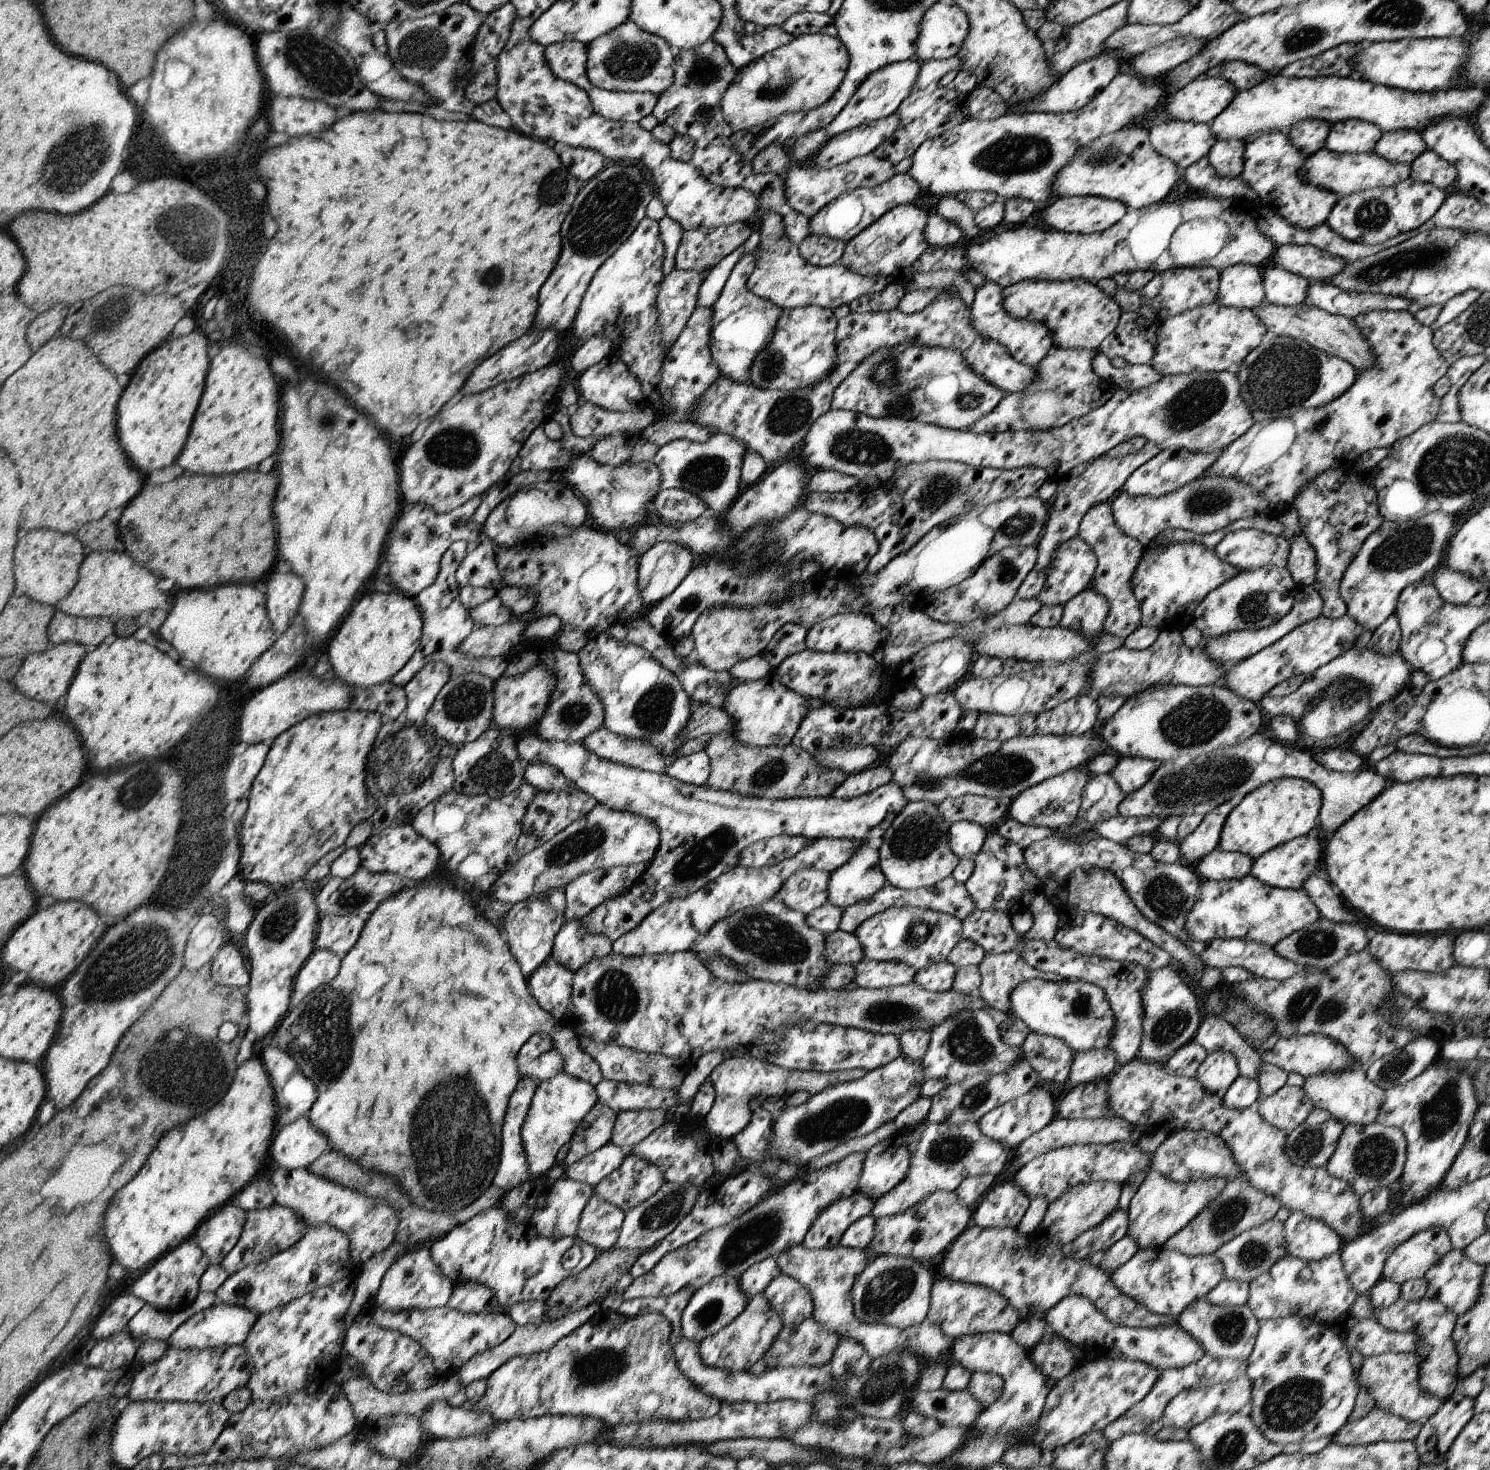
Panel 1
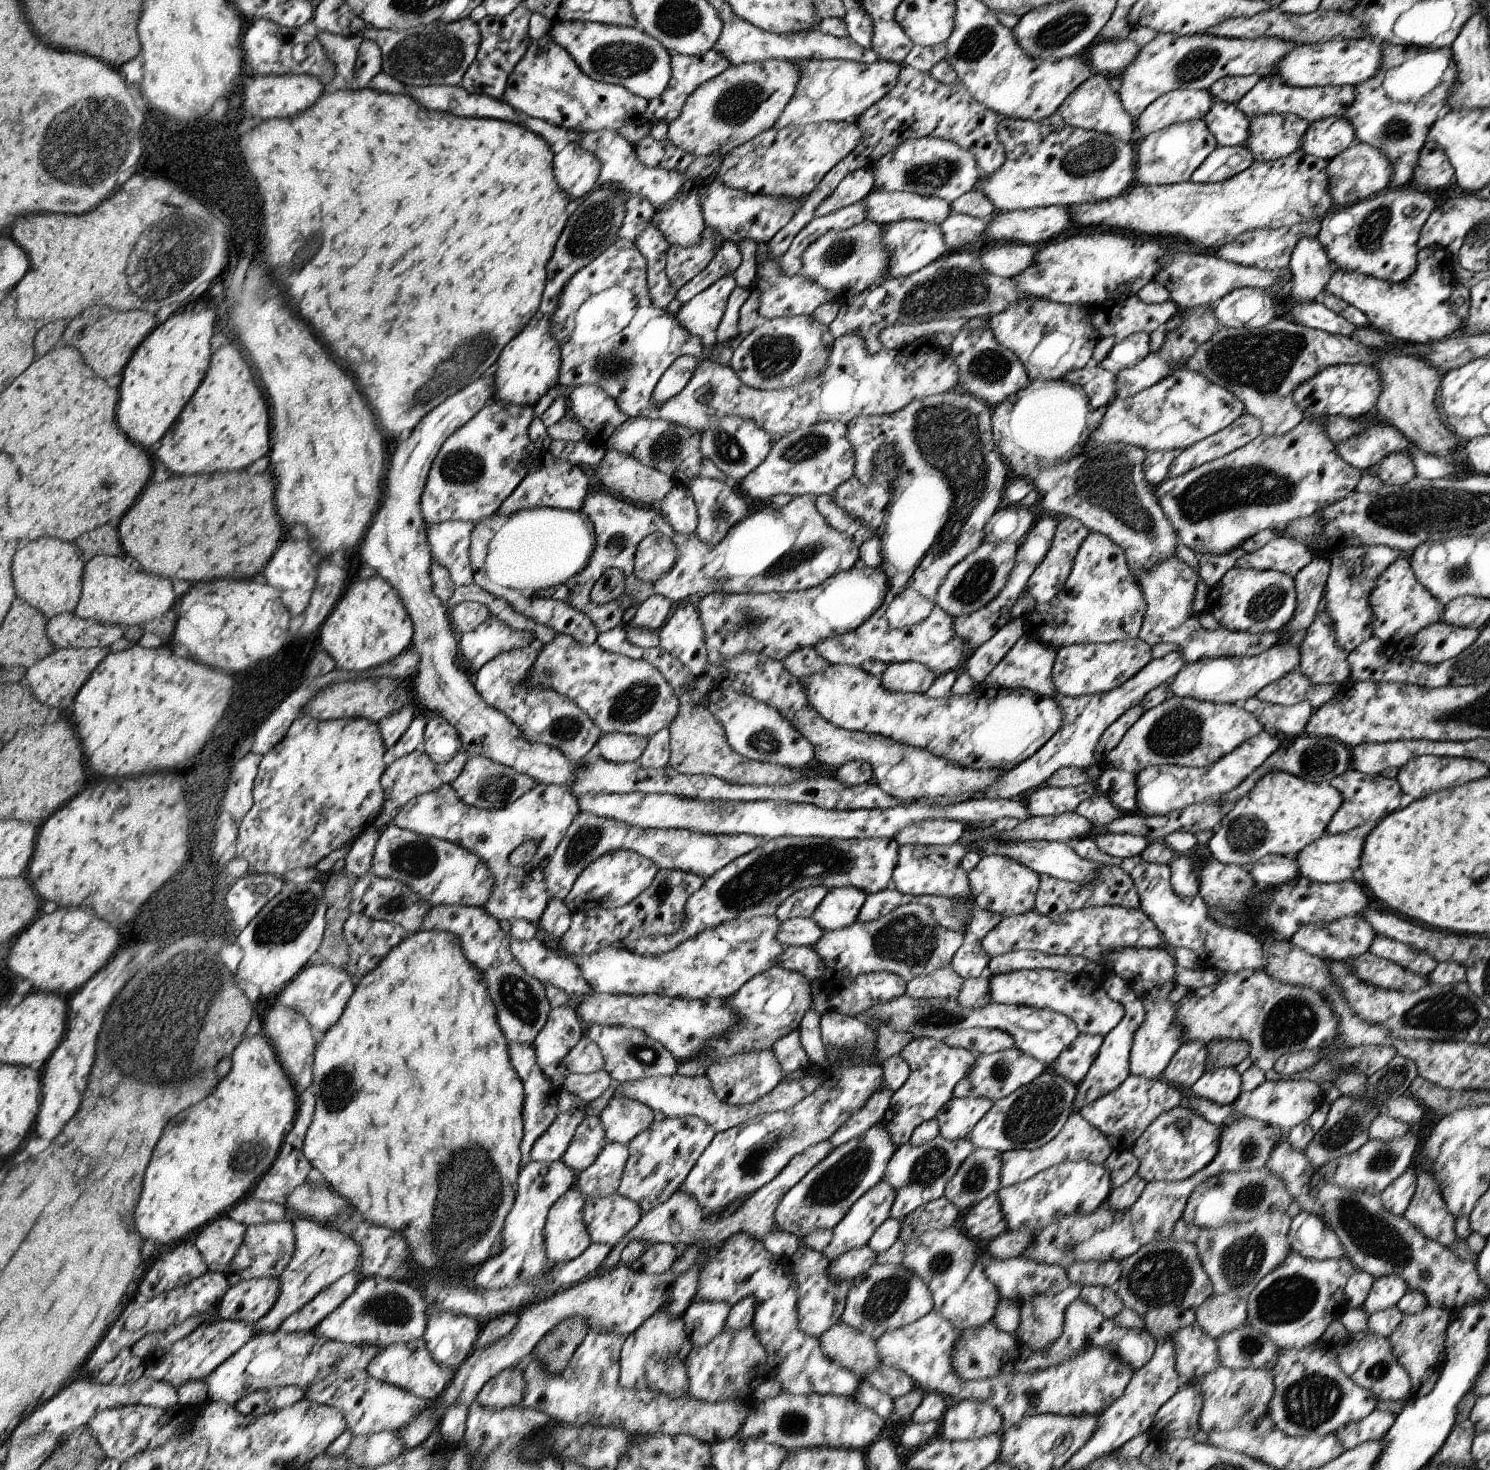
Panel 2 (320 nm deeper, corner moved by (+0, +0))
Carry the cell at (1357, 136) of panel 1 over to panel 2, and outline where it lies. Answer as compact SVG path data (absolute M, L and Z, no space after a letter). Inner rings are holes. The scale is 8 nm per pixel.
M1324 118L1310 123L1302 136L1301 150L1323 160L1332 160L1357 141L1354 126L1346 118Z

